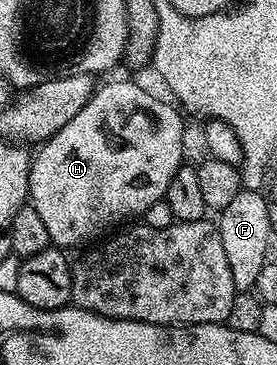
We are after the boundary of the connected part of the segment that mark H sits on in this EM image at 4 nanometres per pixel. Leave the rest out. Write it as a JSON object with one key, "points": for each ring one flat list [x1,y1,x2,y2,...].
{"points":[[111,82,108,86,100,85,85,104,85,108,81,108,81,112,77,112,77,116,73,116,73,120,69,120,69,124,65,124,65,128,61,128,53,137,42,143,36,149,39,151,34,151,31,160,31,171,29,172,29,184,27,185,29,205,35,209,37,216,41,216,41,221,45,224,45,232,49,232,52,243,56,247,86,247,88,244,102,239,108,232,114,231,116,227,123,224,118,224,118,222,123,222,126,218,138,219,149,208,149,204,157,204,166,199,169,180,173,180,173,176,180,166,184,165,181,136,185,125,185,118,182,118,184,115,170,101,167,102,162,102,157,95,150,94,145,87,138,86,135,82]]}

